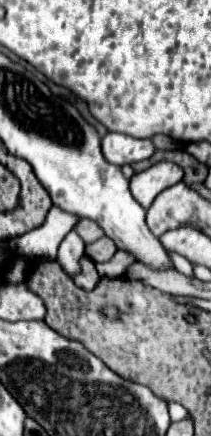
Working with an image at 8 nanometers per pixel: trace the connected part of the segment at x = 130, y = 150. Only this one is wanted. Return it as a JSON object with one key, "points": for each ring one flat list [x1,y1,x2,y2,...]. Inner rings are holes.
{"points":[[106,133,102,139,102,153,114,165,148,159,156,151,152,139,136,139,124,133]]}

